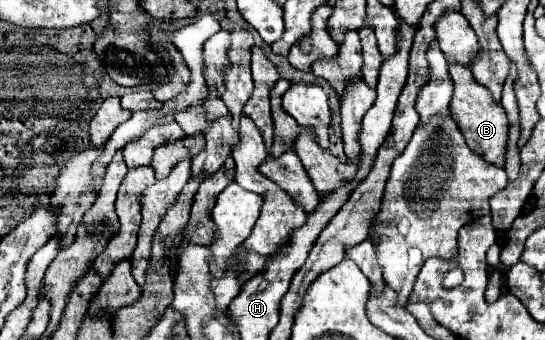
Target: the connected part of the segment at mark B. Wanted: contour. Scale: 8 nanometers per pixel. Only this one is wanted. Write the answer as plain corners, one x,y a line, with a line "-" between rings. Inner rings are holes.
449,61
449,75
453,79
453,99
451,99
451,117
459,125
461,133
465,135
465,141
471,151
481,155
485,161
503,167
503,155
505,155
505,143
507,143
507,117
499,103
491,99
491,93
479,85
473,79
473,73
467,65
451,63

